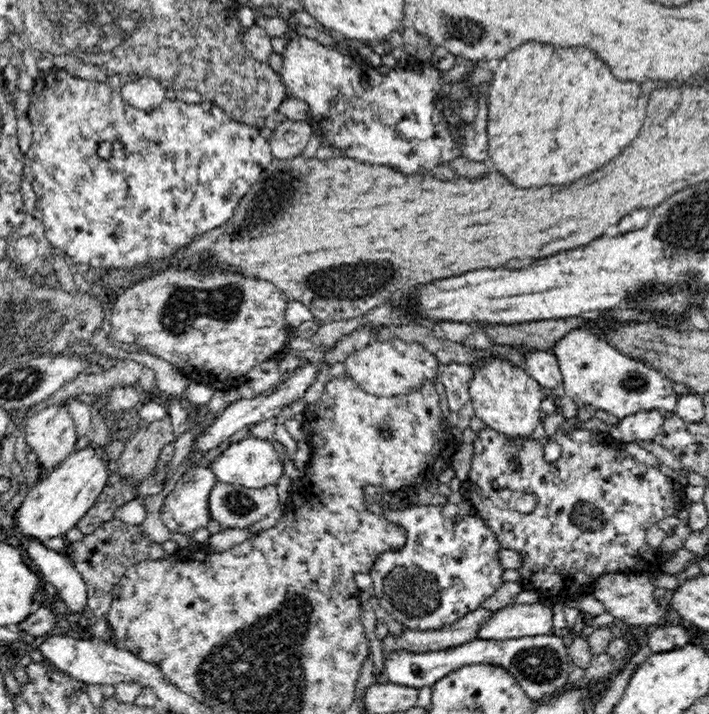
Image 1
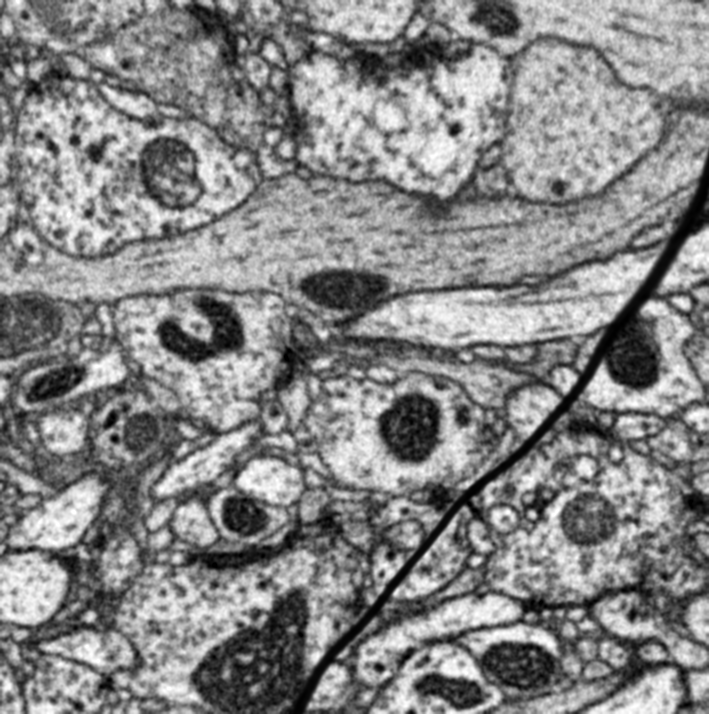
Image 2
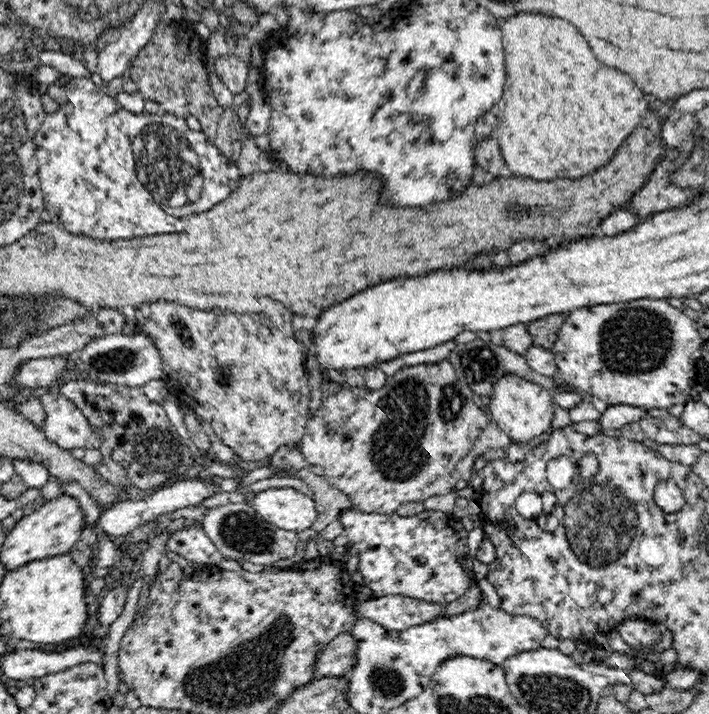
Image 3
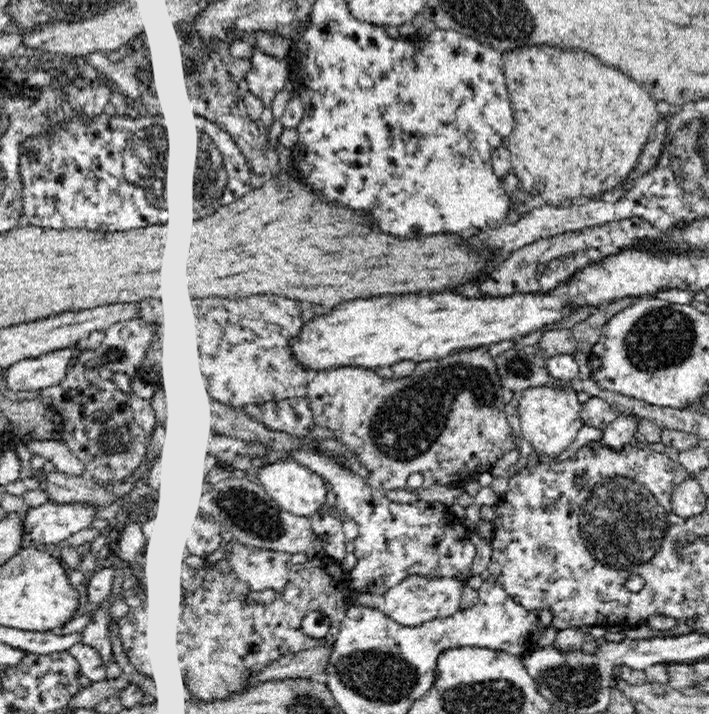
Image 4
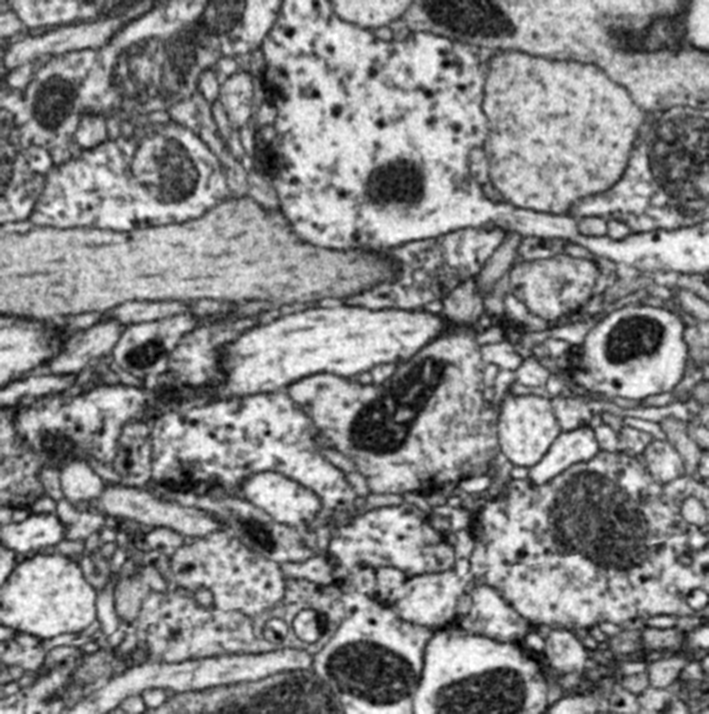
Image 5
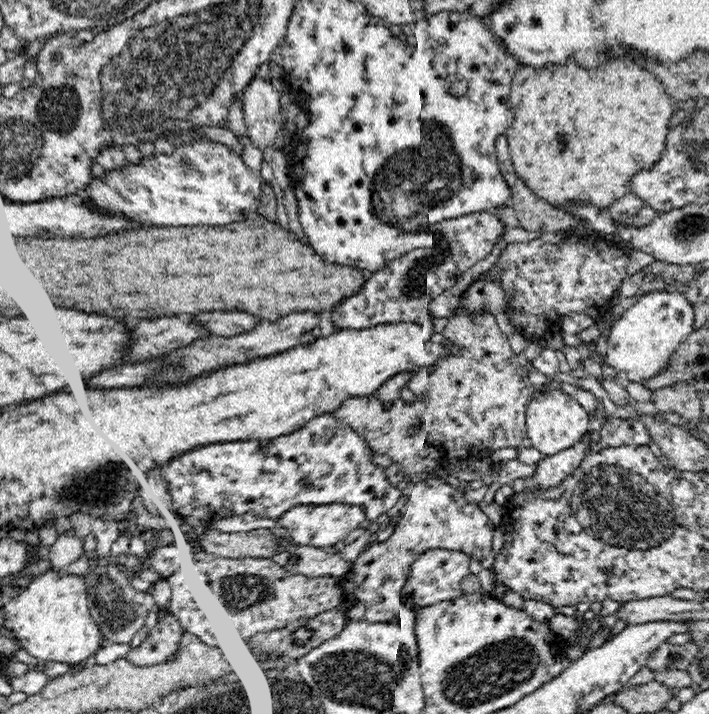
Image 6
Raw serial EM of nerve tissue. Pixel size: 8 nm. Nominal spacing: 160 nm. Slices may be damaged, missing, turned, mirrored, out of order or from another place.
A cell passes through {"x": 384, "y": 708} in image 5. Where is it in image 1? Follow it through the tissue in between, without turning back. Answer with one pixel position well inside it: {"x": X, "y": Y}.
{"x": 513, "y": 622}

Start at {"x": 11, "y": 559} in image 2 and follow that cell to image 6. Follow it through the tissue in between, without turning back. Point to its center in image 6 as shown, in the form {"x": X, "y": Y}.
{"x": 52, "y": 618}

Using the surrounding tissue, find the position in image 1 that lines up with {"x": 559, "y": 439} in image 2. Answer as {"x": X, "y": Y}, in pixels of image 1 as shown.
{"x": 555, "y": 445}

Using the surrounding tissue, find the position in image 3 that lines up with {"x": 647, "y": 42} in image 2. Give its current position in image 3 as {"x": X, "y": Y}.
{"x": 629, "y": 32}

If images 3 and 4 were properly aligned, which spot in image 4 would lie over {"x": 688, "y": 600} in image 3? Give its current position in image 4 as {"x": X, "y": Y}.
{"x": 708, "y": 591}

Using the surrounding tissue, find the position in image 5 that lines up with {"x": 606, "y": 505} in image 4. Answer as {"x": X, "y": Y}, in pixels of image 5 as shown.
{"x": 577, "y": 507}

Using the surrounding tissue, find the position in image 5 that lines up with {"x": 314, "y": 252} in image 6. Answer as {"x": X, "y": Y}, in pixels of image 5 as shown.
{"x": 287, "y": 243}

